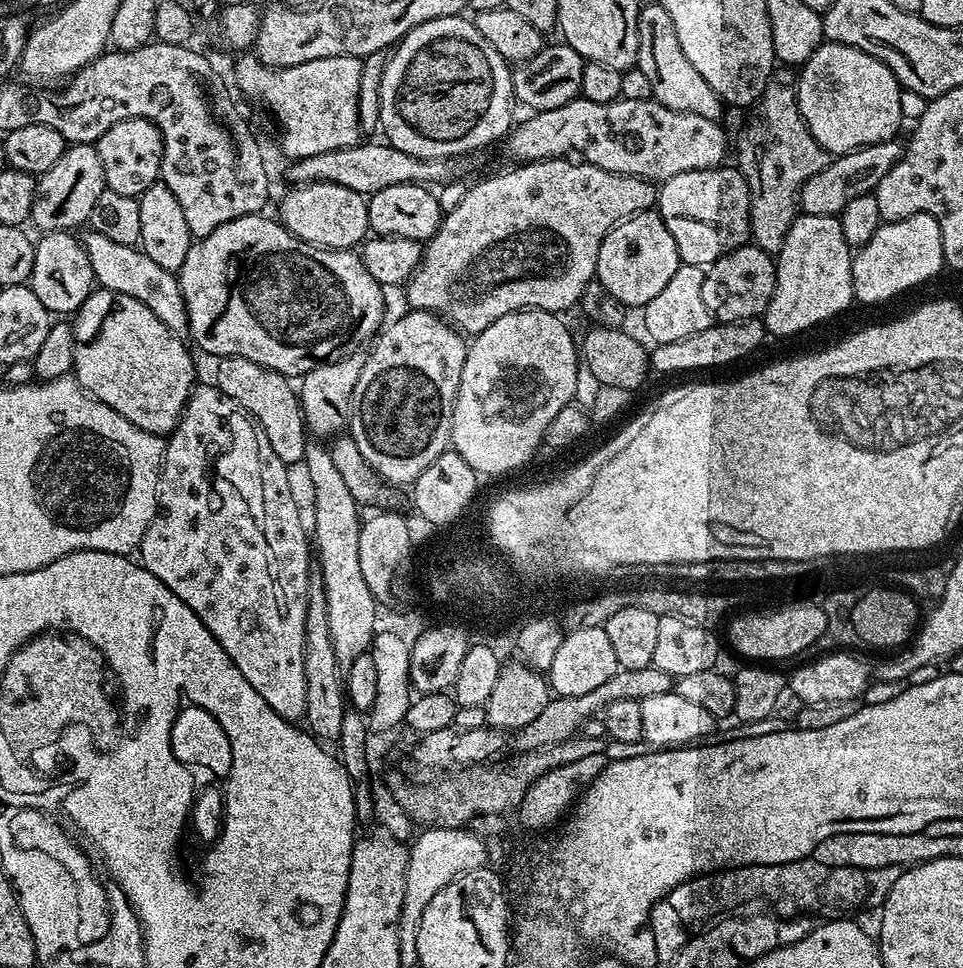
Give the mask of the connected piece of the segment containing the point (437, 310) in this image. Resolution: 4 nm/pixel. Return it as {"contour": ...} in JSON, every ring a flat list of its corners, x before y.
{"contour":[[553,158,551,160,539,160,533,164,522,164,512,166,509,172,504,172,501,176,488,176,485,180,480,180,452,209,443,213,440,221,440,228,427,241,424,248,424,256,420,260,420,265,416,268,416,273,406,285,408,291,408,305,412,310,421,312,431,312,453,328,464,334,475,334,486,330,490,322,502,318,511,312,523,312,525,310,537,310,541,308,544,312,564,312,567,308,574,309,581,303,584,293,589,291,596,275,596,263,598,262,598,250,606,238,606,234,621,220,629,220,634,214,647,212,657,203,658,188,651,180,643,180,641,176,623,176,614,174,610,170,602,170,598,166,587,162,575,164,572,158]]}

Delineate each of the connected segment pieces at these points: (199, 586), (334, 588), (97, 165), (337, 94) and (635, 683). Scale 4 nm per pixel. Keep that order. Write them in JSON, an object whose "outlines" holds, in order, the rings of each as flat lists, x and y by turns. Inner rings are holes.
{"outlines":[[[215,383,202,384,193,387,180,421,164,445,156,517,148,523,138,560,198,614,234,666,242,670,242,678,262,694,266,706,284,720,296,722,306,706,304,643,310,536,304,533,300,508,288,481,289,465,274,454,266,434,242,405]],[[310,436,304,451,303,465,312,484,314,498,314,530,312,540,318,548,318,570,323,574,324,593,327,596,330,639,334,643,334,656,342,678,349,674,354,660,370,650,377,631,376,608,369,586,359,569,359,535,361,533,360,506,350,494,341,471,334,465,329,447,317,437]],[[74,144,65,147,62,158,50,166,50,170,39,173,34,194,31,223,40,227,41,233,76,230,79,224,87,225,92,218,94,202,104,192,102,158,98,158,95,147,90,144]],[[244,54,236,64,236,84,244,96,257,100,264,108,276,115,280,127,280,148,289,161,310,158,314,154,326,154,339,148,353,148,361,143,360,83,362,82,363,59,358,56,318,58,310,62,295,64,289,68,270,68,255,54]],[[653,667,643,668,642,670,620,668,610,679,602,682,602,686,590,690,590,694,578,694,577,696,553,695,549,699,546,710,542,710,542,714,538,714,538,718,534,718,534,722,530,722,526,727,515,733,517,744,515,747,519,751,525,752,536,746,569,740,581,731,585,720,599,717,610,702,615,700,641,701,646,698,654,698,657,694,666,694,673,691,673,688,674,678,670,674,666,674,666,670,658,670]]]}

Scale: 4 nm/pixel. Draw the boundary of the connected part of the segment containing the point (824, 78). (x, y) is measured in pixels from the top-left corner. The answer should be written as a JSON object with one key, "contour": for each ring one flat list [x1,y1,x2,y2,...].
{"contour":[[824,42,821,43,820,47,814,50,814,54,810,54,810,58,806,61,806,63,799,65,798,72,800,72,800,77,795,77,794,80,796,85,796,105,802,114,802,118,806,122,806,126,810,130,810,134,814,134,814,138,818,142,818,146,822,146,829,154,852,152,856,148,865,148,871,144,886,142,897,135,896,131,900,128,900,92,902,93,902,85,900,81,896,79,893,72,878,58,874,58,870,54,866,54,854,46]]}

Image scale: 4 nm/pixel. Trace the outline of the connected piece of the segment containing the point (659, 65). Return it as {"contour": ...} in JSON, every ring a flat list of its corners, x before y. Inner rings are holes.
{"contour":[[658,2,645,3,638,14,638,58,636,67,650,78,652,99,670,110,698,114,702,118,719,121,722,101,718,93,710,90,706,78,690,66,686,54,682,54,682,46,678,46,678,34,674,34,674,26,670,22,670,14]]}

